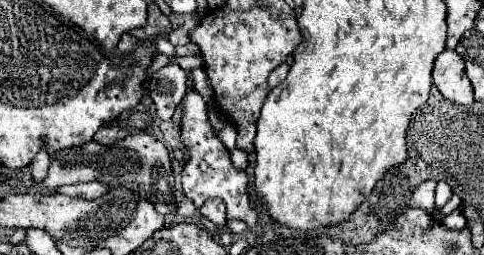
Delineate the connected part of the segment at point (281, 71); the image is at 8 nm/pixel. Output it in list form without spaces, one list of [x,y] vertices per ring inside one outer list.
[[[282,63],[280,67],[276,67],[276,69],[270,73],[270,77],[268,77],[268,87],[270,87],[270,89],[274,89],[280,81],[284,81],[284,79],[286,79],[286,75],[288,75],[288,69],[290,69],[290,65],[288,65],[288,63]]]

